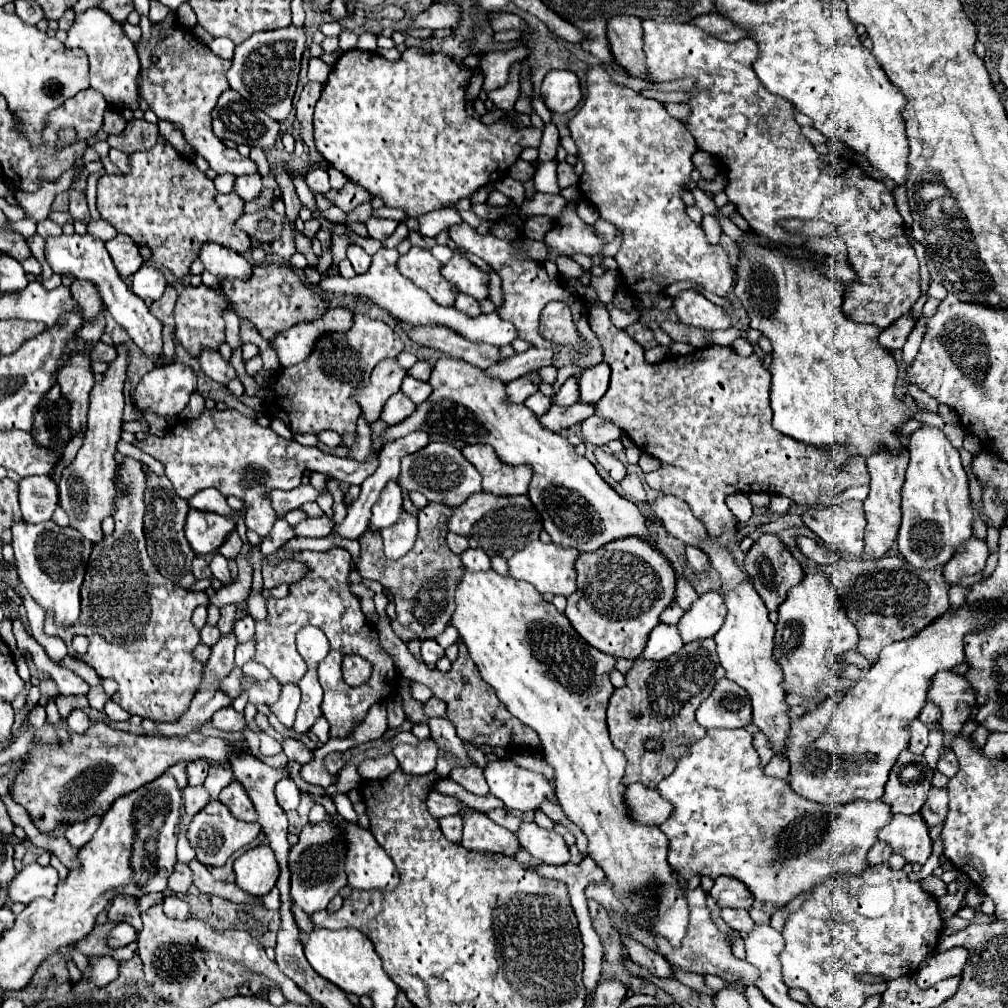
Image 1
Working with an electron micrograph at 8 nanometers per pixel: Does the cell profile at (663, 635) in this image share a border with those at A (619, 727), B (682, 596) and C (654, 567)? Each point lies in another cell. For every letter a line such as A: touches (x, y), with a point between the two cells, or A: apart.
A: touches (665, 658)
B: apart
C: touches (648, 639)

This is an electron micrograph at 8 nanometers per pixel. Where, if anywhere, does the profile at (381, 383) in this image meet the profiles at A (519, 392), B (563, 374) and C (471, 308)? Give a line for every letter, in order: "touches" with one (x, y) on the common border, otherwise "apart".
A: apart
B: apart
C: apart

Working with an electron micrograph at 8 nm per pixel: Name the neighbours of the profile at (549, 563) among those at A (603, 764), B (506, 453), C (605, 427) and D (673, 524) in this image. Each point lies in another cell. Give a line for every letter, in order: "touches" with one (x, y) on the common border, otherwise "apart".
A: touches (526, 581)
B: touches (566, 547)
C: apart
D: apart

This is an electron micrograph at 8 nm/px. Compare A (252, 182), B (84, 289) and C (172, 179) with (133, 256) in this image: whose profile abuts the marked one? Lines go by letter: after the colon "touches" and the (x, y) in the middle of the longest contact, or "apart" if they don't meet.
A: apart
B: apart
C: touches (130, 236)

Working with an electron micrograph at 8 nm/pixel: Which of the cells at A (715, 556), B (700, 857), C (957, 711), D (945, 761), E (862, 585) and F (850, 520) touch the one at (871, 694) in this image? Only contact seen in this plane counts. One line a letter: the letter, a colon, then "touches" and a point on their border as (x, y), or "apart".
A: touches (787, 737)
B: touches (824, 803)
C: touches (930, 681)
D: apart
E: touches (909, 638)
F: apart

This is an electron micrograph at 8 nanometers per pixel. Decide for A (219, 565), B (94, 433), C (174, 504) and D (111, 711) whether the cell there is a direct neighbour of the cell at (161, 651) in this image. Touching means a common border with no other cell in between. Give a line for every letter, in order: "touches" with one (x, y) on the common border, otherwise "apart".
A: apart
B: touches (114, 502)
C: touches (145, 538)
D: touches (121, 707)

